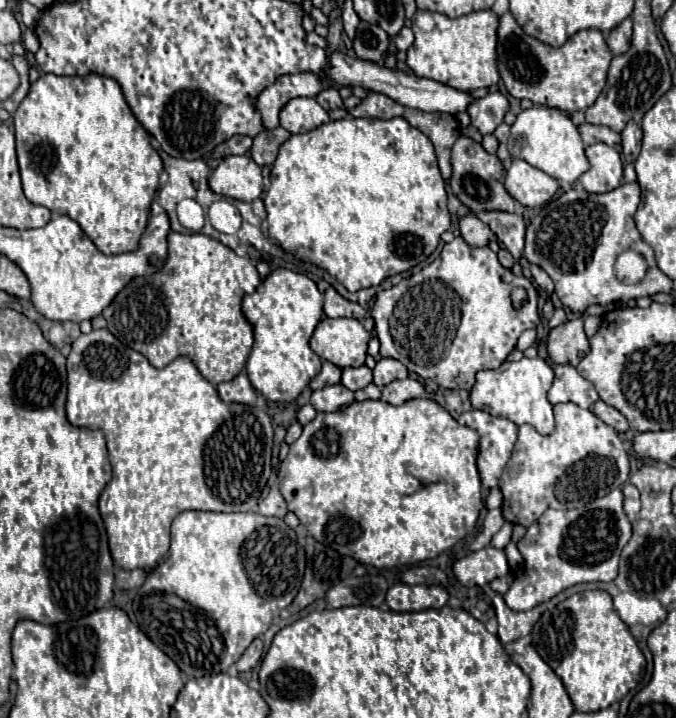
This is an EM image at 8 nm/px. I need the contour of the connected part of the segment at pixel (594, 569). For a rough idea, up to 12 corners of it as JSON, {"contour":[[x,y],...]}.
{"contour":[[622,490],[548,508],[504,602],[526,612],[610,582],[632,536]]}

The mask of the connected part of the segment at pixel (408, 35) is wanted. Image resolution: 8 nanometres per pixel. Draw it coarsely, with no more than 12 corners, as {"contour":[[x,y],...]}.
{"contour":[[408,26],[398,32],[394,44],[398,50],[408,50],[414,34]]}

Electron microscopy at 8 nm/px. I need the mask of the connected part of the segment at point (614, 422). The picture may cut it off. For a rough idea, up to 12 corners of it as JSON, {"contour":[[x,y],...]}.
{"contour":[[602,400],[594,402],[594,412],[616,432],[628,430],[626,420],[616,408]]}

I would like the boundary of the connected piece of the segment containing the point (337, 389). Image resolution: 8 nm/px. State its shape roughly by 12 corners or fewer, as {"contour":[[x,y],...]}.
{"contour":[[342,384],[312,392],[318,412],[340,410],[354,402],[354,392]]}

